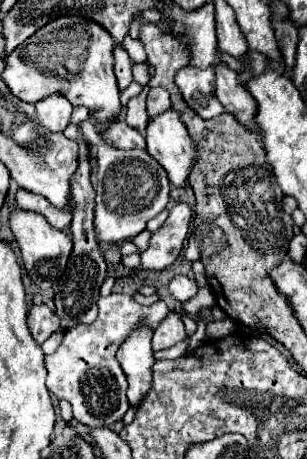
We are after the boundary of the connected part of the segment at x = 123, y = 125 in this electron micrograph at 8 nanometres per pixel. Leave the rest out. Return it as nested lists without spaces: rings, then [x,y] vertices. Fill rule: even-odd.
[[[114,119],[108,123],[108,127],[100,133],[106,143],[118,147],[118,149],[144,149],[146,141],[144,135],[138,133],[134,127],[130,127],[124,119]]]

